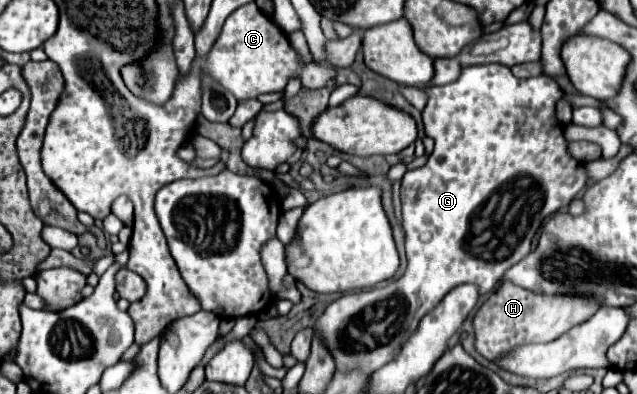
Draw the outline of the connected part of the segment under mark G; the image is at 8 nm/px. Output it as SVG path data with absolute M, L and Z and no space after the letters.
M480 64L480 66L468 66L468 68L464 68L462 74L460 74L460 78L456 82L444 84L444 86L434 86L434 88L428 88L424 92L430 98L428 98L428 104L426 104L422 120L424 120L424 132L426 132L426 136L434 140L434 152L432 152L432 156L428 158L428 162L422 168L408 170L404 174L404 178L402 178L402 192L400 194L402 194L402 216L404 216L404 232L406 232L406 258L408 258L406 272L402 274L402 278L390 282L384 288L372 288L372 290L364 290L364 292L344 294L336 302L332 302L326 308L326 312L314 324L314 330L322 334L326 346L330 348L330 352L332 352L332 356L336 360L336 368L342 370L342 372L348 372L348 370L354 370L354 368L360 368L366 374L376 372L378 368L382 368L384 364L388 364L390 360L394 360L394 356L398 356L398 348L402 348L402 344L408 340L410 332L414 332L414 328L418 328L418 320L422 320L422 316L426 316L426 312L430 308L436 308L438 302L442 300L442 296L446 296L446 292L450 292L450 288L454 288L458 284L478 284L478 292L480 292L480 296L484 296L484 294L488 294L494 288L494 284L502 278L502 274L510 266L518 264L518 260L522 260L522 258L528 256L532 238L538 232L540 224L548 216L552 216L554 212L566 208L576 198L576 194L580 194L580 190L588 182L588 170L586 170L586 166L568 154L568 141L584 140L594 142L601 147L602 158L614 158L618 154L618 150L620 150L621 142L616 130L600 126L589 128L588 131L586 127L578 126L572 122L565 126L562 126L558 122L558 118L556 118L556 102L562 98L564 92L558 86L558 82L554 78L546 76L546 74L536 76L536 78L520 80L504 64Z

